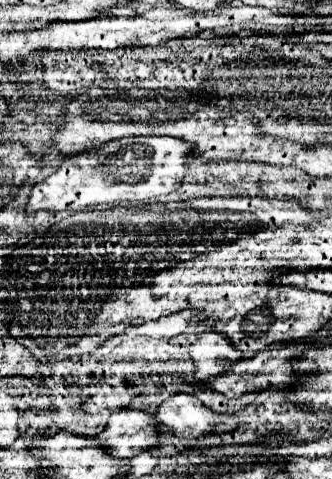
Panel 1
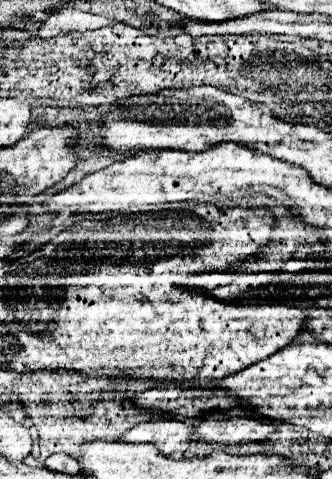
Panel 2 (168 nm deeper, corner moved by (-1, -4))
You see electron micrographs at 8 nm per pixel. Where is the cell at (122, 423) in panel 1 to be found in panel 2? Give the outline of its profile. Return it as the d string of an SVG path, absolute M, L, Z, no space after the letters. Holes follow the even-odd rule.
M152 418L148 422L136 424L126 434L126 442L154 444L164 456L184 452L188 448L188 442L192 440L194 428L190 424L178 422L178 420L166 420L166 418Z

